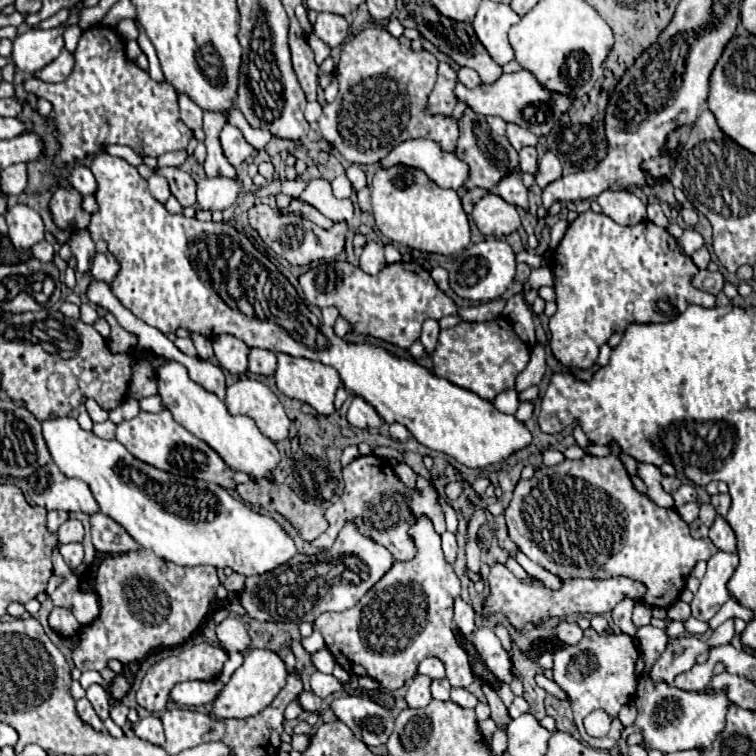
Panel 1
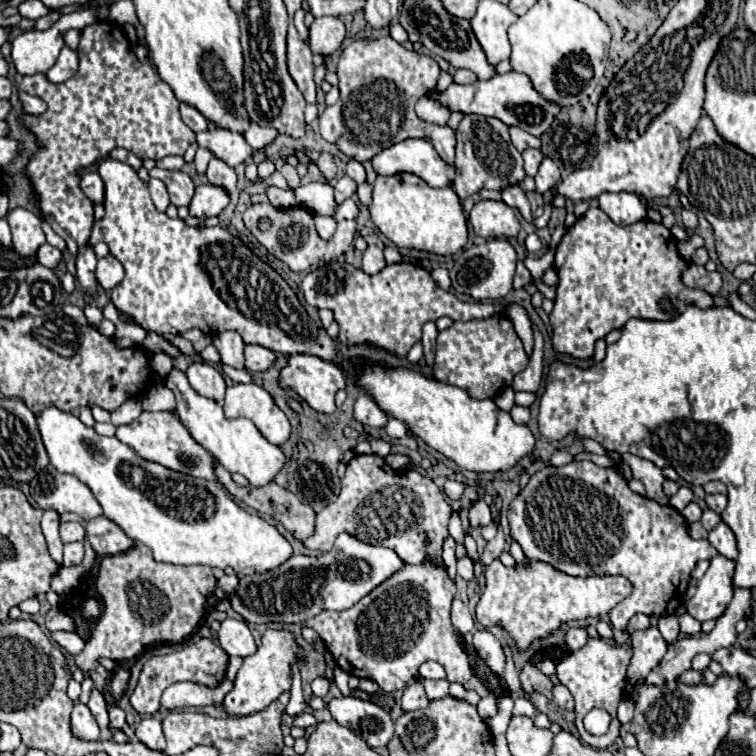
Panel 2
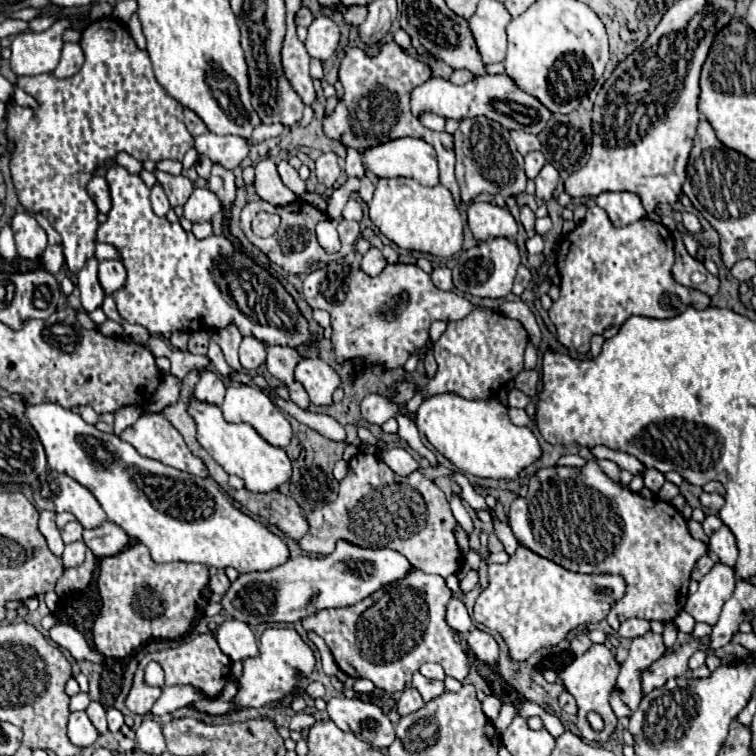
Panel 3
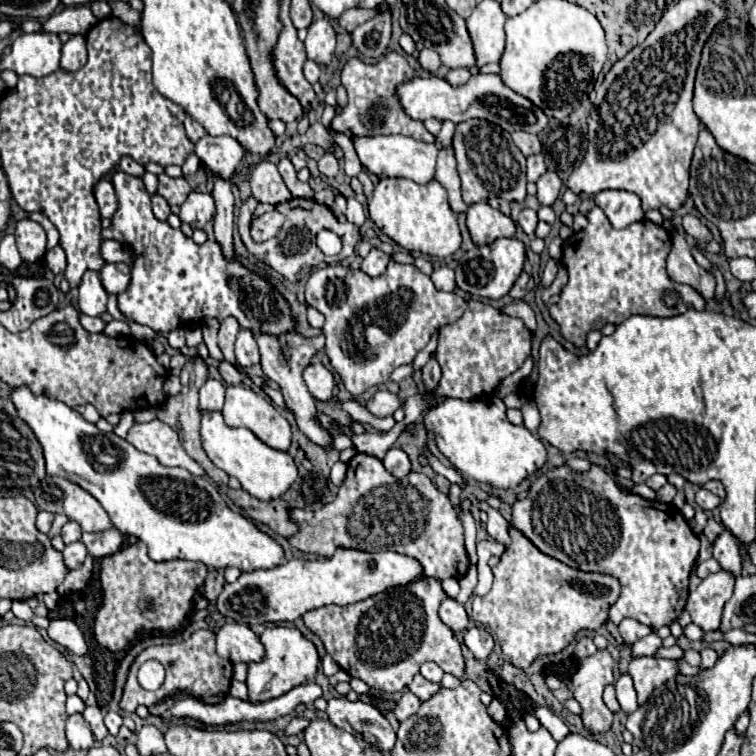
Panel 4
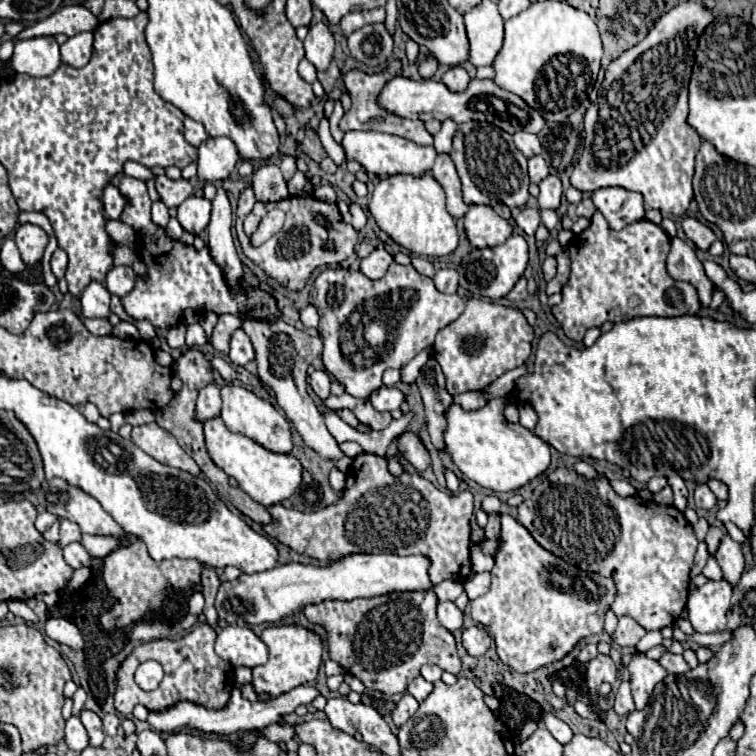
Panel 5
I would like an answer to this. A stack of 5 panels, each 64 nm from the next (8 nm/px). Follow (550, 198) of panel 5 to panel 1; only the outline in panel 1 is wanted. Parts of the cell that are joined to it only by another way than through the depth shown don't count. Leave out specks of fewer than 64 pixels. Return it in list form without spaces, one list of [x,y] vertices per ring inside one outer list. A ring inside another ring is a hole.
[[[550,150],[544,152],[544,156],[538,160],[538,172],[536,172],[536,184],[540,188],[548,186],[550,182],[554,182],[556,178],[562,176],[562,164],[558,160],[558,156]]]

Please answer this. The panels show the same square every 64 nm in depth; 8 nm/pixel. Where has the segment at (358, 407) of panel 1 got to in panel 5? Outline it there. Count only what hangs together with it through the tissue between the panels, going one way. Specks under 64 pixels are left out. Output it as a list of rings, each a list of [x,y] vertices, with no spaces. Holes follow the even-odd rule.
[[[382,386],[382,388],[378,388],[376,392],[370,394],[370,404],[378,412],[392,412],[392,410],[400,408],[402,402],[404,402],[404,394],[396,388]]]

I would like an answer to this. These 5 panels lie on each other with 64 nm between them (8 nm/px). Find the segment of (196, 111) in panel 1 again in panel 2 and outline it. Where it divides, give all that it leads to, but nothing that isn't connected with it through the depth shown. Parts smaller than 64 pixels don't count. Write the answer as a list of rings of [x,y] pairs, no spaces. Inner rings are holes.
[[[182,102],[180,104],[180,114],[182,114],[182,120],[184,120],[184,124],[190,128],[190,130],[194,130],[194,132],[202,132],[202,130],[208,130],[208,124],[206,124],[206,118],[194,108],[194,106],[190,106],[190,104],[186,104],[186,102]]]

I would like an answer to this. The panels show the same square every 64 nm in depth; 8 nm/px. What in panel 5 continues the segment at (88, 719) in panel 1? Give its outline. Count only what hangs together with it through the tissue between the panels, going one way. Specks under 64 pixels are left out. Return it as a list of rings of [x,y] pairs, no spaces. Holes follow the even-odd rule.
[[[72,716],[66,720],[66,738],[64,742],[68,744],[68,748],[82,752],[84,748],[88,748],[88,732],[84,732],[84,724],[80,722],[78,716]]]

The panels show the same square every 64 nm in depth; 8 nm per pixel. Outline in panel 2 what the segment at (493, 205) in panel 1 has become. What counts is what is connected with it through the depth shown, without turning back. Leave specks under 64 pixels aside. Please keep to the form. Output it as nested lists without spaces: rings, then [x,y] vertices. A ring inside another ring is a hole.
[[[480,200],[468,214],[474,232],[484,238],[512,238],[520,230],[516,212],[502,200]]]

